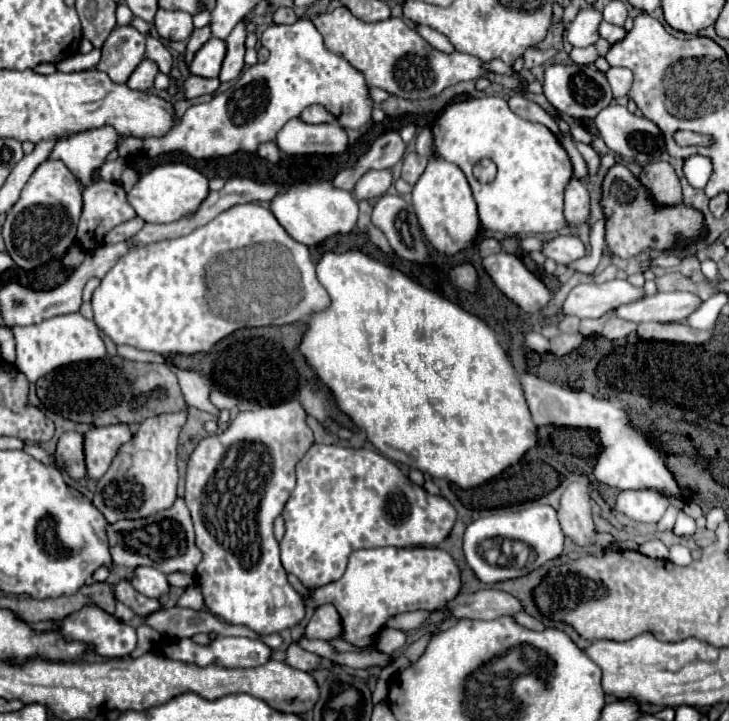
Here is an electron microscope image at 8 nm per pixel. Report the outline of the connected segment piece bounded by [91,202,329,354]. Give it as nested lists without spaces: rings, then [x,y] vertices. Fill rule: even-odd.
[[[251,202],[221,212],[209,224],[195,228],[187,236],[139,246],[119,258],[93,292],[91,304],[95,324],[115,344],[127,344],[159,354],[209,352],[219,340],[239,330],[241,324],[225,320],[209,310],[205,300],[205,268],[217,256],[243,246],[261,244],[261,240],[277,240],[277,244],[285,244],[293,254],[293,260],[297,260],[297,270],[303,276],[303,296],[301,304],[297,304],[297,322],[307,320],[313,312],[329,308],[329,294],[317,280],[315,264],[311,262],[307,246],[293,240],[269,208]]]

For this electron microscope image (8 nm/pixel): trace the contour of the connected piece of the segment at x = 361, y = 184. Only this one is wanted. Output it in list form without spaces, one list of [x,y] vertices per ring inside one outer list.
[[[369,170],[355,186],[353,196],[355,200],[371,200],[379,198],[387,192],[387,188],[393,184],[391,170]]]

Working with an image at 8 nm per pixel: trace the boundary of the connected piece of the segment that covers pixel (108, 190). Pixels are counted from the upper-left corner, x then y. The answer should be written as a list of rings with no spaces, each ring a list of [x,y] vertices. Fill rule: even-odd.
[[[95,182],[83,190],[83,206],[89,214],[107,210],[107,232],[117,224],[133,220],[137,214],[129,208],[127,192],[117,182]]]

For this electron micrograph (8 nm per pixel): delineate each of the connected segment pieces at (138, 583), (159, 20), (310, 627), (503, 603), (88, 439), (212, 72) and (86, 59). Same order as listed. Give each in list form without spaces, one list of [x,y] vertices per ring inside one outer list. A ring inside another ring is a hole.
[[[151,566],[135,568],[135,576],[133,576],[131,584],[135,590],[139,590],[141,594],[145,594],[149,598],[161,598],[161,596],[169,594],[169,590],[171,590],[167,576]]]
[[[159,10],[155,16],[155,28],[165,40],[187,40],[193,32],[193,22],[187,12]]]
[[[325,604],[315,610],[313,618],[303,630],[303,638],[319,638],[319,640],[331,640],[341,636],[341,620],[337,610],[331,604]]]
[[[479,590],[473,594],[459,594],[447,604],[447,610],[455,618],[491,620],[523,612],[523,604],[515,596],[501,590]]]
[[[115,424],[115,426],[93,426],[83,434],[85,438],[85,464],[87,464],[87,476],[91,480],[99,480],[113,456],[117,454],[119,446],[129,442],[131,430],[127,424]]]
[[[209,38],[195,54],[193,62],[189,64],[191,74],[201,78],[217,78],[221,70],[221,62],[225,58],[225,42],[219,38]]]
[[[93,48],[89,54],[75,54],[71,58],[65,58],[57,64],[59,72],[81,72],[81,70],[91,70],[97,66],[101,58],[101,50]]]

